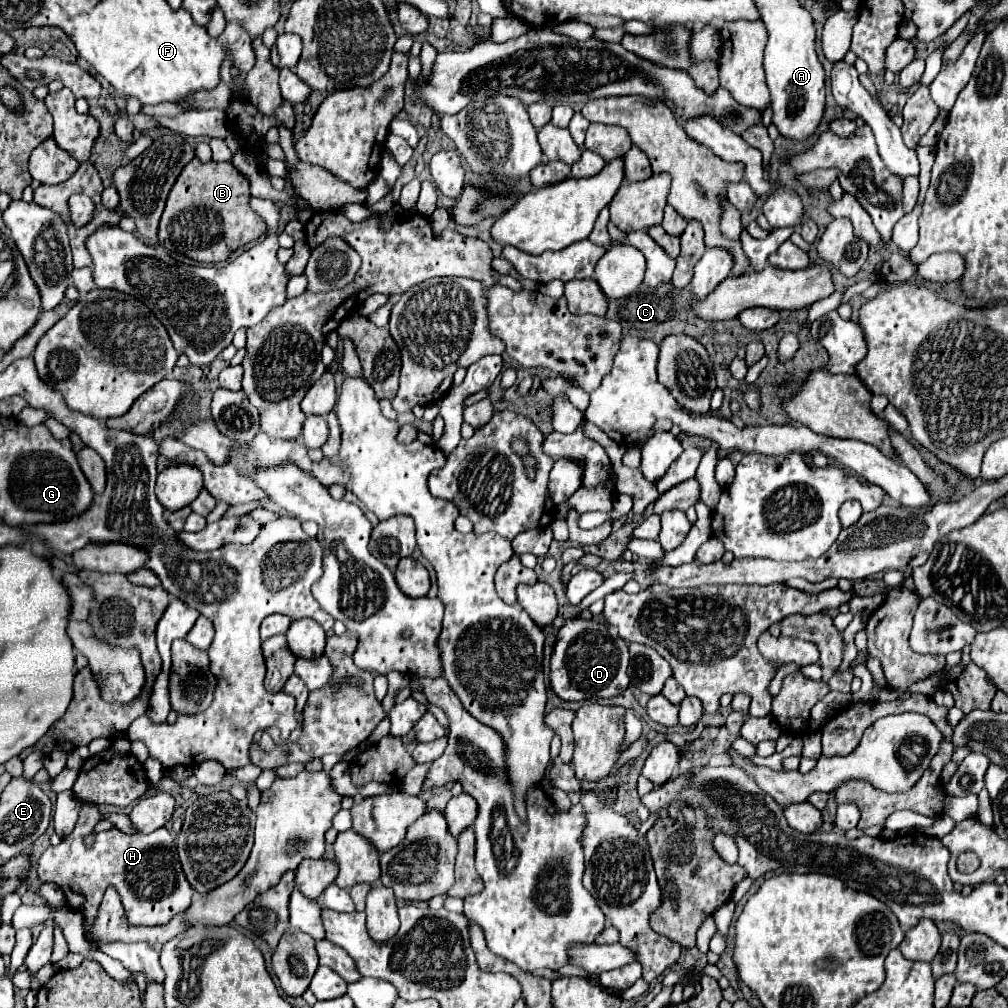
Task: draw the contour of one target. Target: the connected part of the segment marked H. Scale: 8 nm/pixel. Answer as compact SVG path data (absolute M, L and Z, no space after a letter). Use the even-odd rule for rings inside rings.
M84 803L80 809L80 817L78 823L74 827L74 831L62 839L62 843L58 847L48 847L40 861L38 861L38 877L42 883L56 883L64 895L66 895L66 903L74 909L80 909L82 913L86 913L86 925L92 923L92 919L96 917L98 905L102 901L102 895L106 891L108 885L114 885L116 891L120 893L120 899L124 903L126 915L130 925L166 925L174 915L186 911L192 903L192 887L182 871L182 865L178 861L178 853L176 853L176 845L174 839L170 835L170 831L166 827L160 827L158 831L152 831L148 835L144 833L124 833L116 827L108 829L108 831L100 831L94 833L94 825L100 821L100 811L98 807L94 807L94 803ZM86 837L94 837L92 847L88 847L84 841Z

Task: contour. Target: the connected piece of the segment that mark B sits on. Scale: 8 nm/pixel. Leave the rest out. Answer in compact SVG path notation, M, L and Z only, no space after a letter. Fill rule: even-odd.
M196 157L186 165L170 195L166 199L166 209L162 213L158 239L166 251L180 253L200 263L218 263L226 255L244 247L250 241L256 241L266 233L264 219L250 207L250 181L232 165L232 163L200 163ZM208 213L214 219L220 219L220 233L208 243Z

